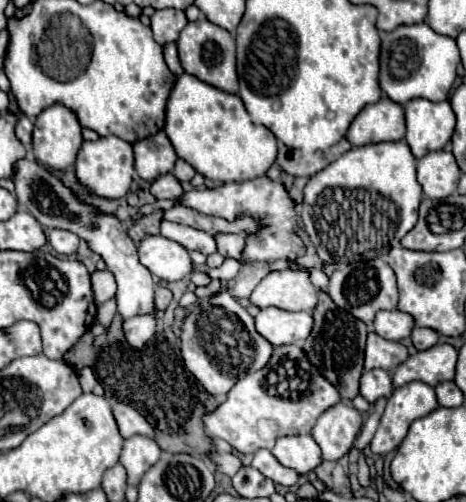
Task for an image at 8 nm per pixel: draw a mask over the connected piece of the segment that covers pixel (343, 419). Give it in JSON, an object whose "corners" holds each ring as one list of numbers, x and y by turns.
{"corners":[[346,402,328,408,312,428,312,436,322,448,324,460,340,460,346,456,362,428,360,412]]}

